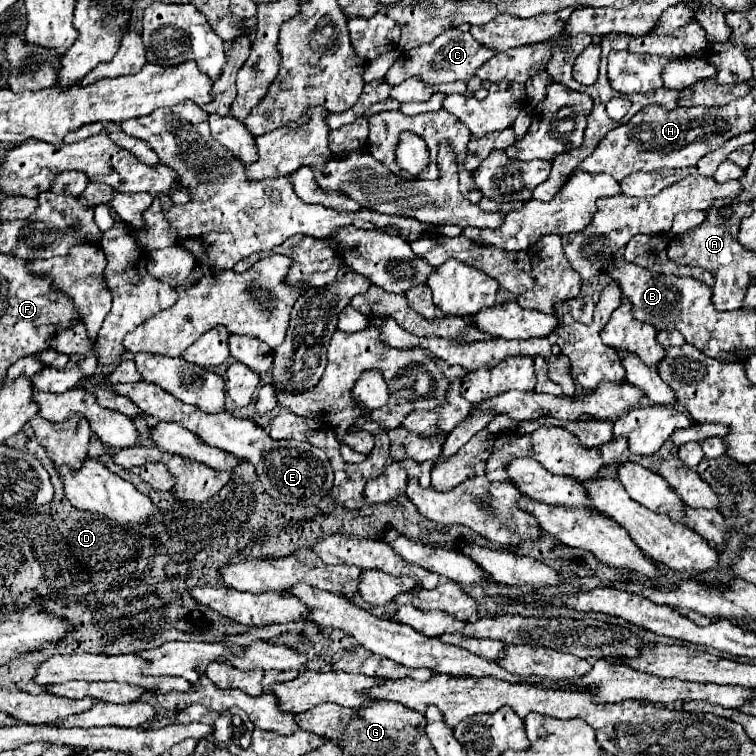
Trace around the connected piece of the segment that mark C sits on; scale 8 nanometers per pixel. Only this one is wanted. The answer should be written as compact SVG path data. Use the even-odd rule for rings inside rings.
M459 29L445 31L443 35L435 37L433 43L411 49L401 53L401 57L393 63L393 67L387 71L385 81L391 85L403 83L407 77L419 77L427 87L431 85L441 85L441 83L453 83L453 81L469 81L475 77L477 69L493 57L493 51L477 43L469 33L463 33Z

